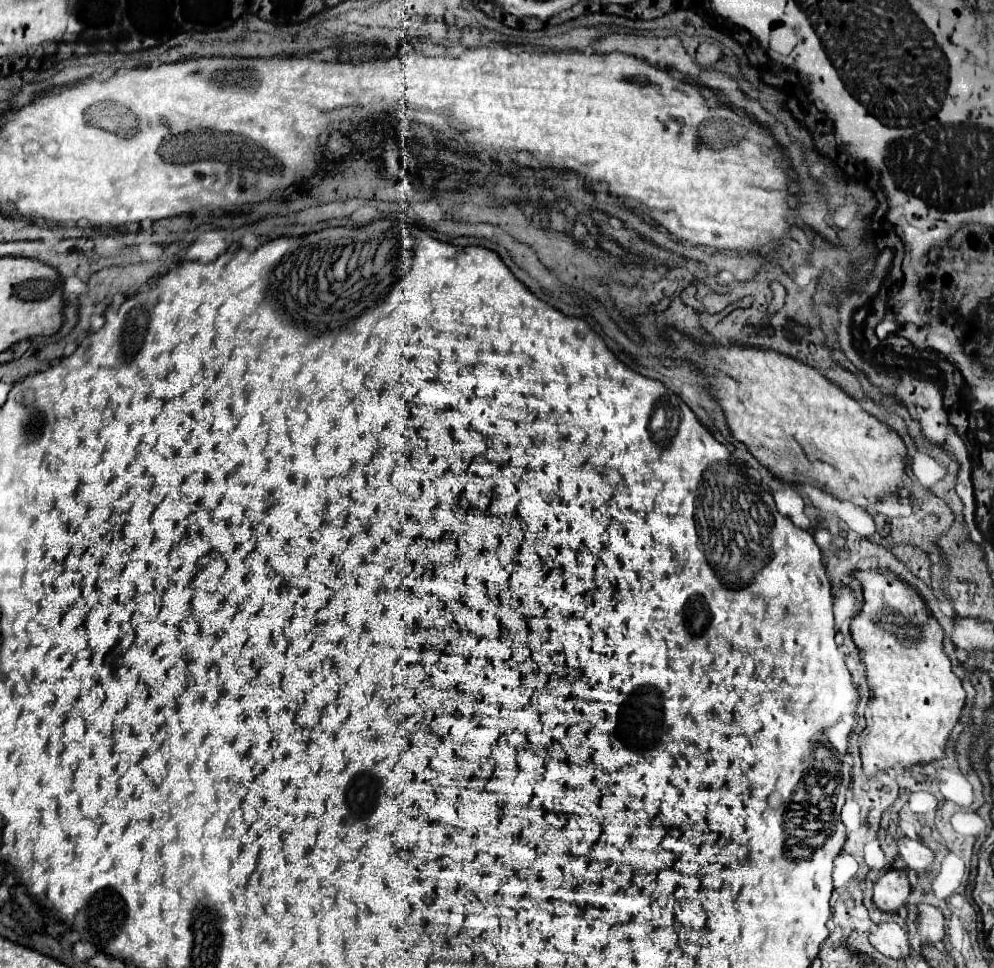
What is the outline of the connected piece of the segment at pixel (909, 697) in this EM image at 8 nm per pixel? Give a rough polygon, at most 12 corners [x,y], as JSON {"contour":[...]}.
{"contour":[[857,570],[865,774],[943,758],[965,704],[919,592]]}

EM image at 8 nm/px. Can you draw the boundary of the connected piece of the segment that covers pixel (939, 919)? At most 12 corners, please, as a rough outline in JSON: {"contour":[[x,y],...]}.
{"contour":[[917,904],[921,942],[941,946],[945,918],[929,904]]}

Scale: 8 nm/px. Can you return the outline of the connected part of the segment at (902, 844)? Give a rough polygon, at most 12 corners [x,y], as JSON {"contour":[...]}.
{"contour":[[903,838],[897,842],[903,862],[927,872],[933,852],[919,840]]}

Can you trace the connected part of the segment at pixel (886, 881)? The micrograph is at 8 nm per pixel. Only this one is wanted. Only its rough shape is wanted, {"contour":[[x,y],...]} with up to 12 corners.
{"contour":[[887,870],[875,880],[873,904],[897,912],[911,894],[903,870]]}

